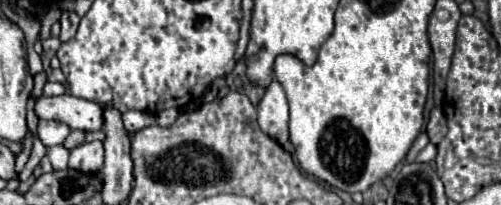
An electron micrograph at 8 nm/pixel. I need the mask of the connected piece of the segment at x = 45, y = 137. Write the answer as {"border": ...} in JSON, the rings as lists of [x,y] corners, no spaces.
{"border":[[[39,119],[39,125],[37,125],[37,135],[41,139],[41,143],[45,147],[53,147],[53,145],[61,145],[67,135],[71,133],[71,129],[65,125],[65,123],[59,123],[59,121],[45,121],[45,119]]]}

